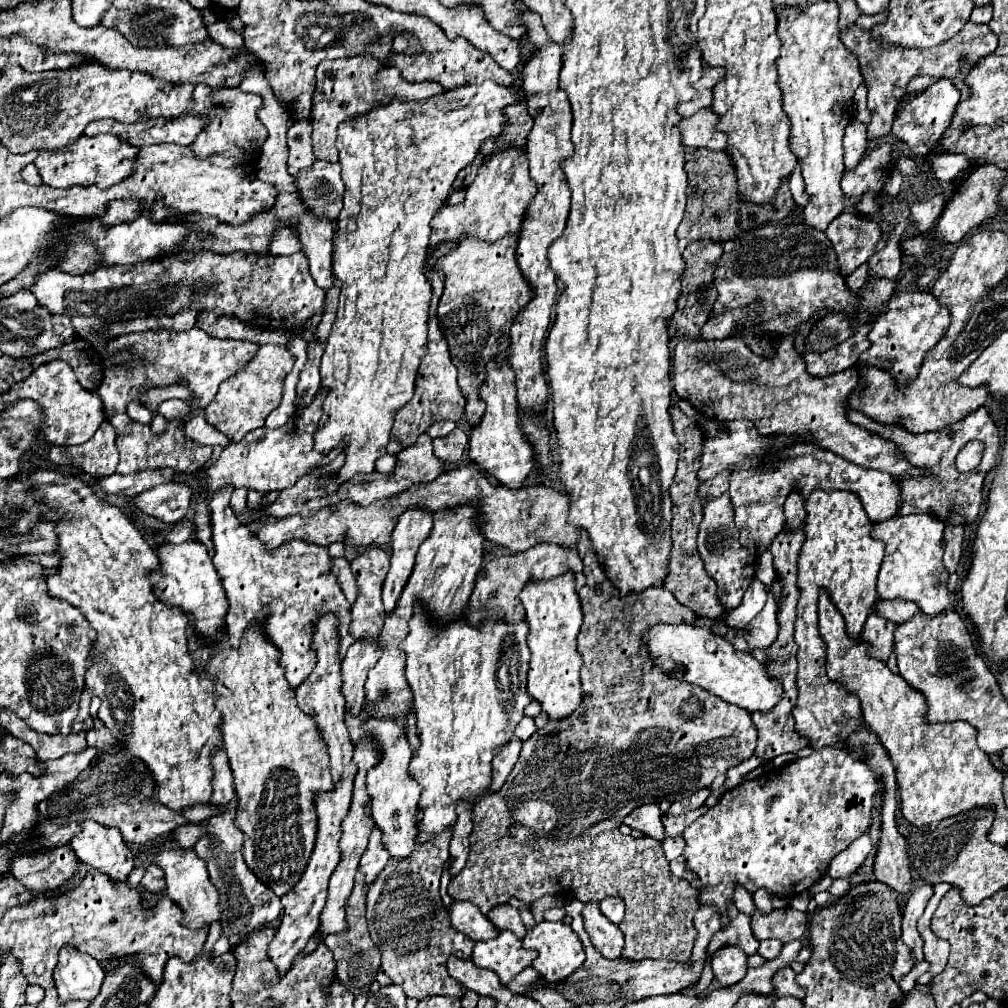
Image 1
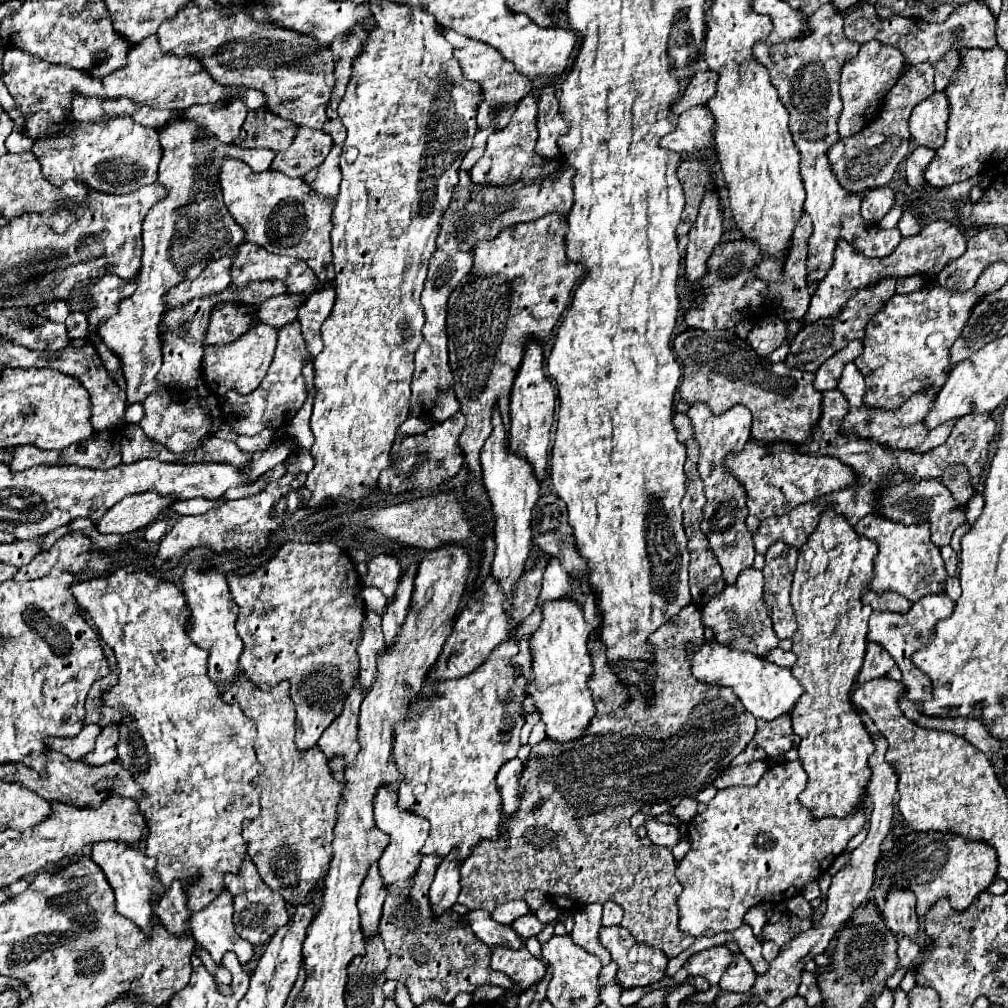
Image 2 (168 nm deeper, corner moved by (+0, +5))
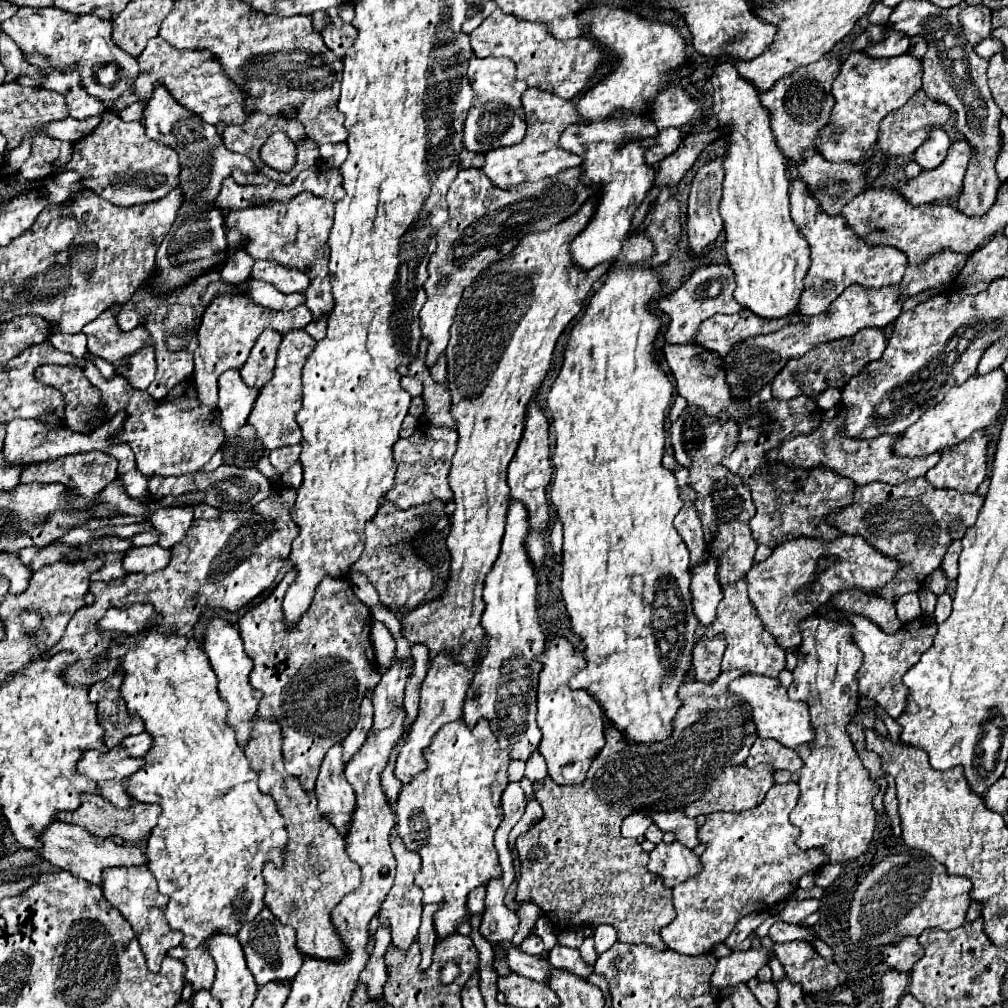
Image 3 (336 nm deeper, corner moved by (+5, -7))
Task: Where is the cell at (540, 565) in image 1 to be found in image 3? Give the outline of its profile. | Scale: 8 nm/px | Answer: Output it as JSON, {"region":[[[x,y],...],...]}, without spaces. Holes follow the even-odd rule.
{"region":[[[478,652],[478,658],[474,662],[472,668],[466,668],[462,664],[456,664],[450,654],[438,654],[432,662],[432,666],[428,668],[428,674],[426,674],[426,680],[422,682],[422,690],[420,690],[420,714],[418,714],[418,720],[412,724],[410,728],[410,736],[406,740],[406,744],[402,746],[400,750],[400,756],[398,756],[398,762],[396,762],[396,770],[394,770],[394,776],[406,784],[406,782],[412,782],[412,778],[420,772],[424,772],[424,750],[428,748],[428,744],[432,742],[436,730],[440,730],[440,726],[448,724],[448,722],[454,722],[456,718],[462,718],[462,706],[464,706],[464,698],[466,698],[466,690],[474,678],[474,670],[478,666],[482,658],[482,652]]]}

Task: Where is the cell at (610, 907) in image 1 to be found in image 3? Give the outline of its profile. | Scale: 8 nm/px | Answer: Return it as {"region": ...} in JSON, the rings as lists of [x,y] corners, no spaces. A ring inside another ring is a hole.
{"region":[[[606,924],[598,926],[594,932],[594,940],[596,940],[596,952],[602,954],[616,942],[616,930],[612,926],[606,926]]]}

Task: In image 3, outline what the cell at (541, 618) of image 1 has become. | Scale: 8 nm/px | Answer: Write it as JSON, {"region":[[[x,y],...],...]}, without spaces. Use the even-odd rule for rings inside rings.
{"region":[[[554,638],[538,660],[544,666],[538,684],[538,726],[542,730],[538,752],[544,756],[548,776],[556,784],[580,786],[586,780],[592,758],[604,748],[604,712],[586,690],[568,688],[570,678],[586,666],[586,660],[582,654],[576,654],[566,638]]]}

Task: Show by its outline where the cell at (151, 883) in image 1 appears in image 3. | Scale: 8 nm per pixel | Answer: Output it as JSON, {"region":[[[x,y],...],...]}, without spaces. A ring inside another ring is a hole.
{"region":[[[176,946],[168,952],[168,956],[184,962],[184,966],[186,966],[184,978],[192,986],[194,994],[196,994],[196,990],[202,990],[202,988],[210,990],[212,988],[216,964],[212,962],[212,956],[208,954],[208,950],[204,950],[204,948],[188,950],[188,948]]]}

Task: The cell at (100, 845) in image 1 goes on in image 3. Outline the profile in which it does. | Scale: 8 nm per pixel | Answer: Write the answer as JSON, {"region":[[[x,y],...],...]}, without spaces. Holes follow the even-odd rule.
{"region":[[[138,866],[138,868],[108,868],[104,870],[104,884],[102,884],[102,892],[104,898],[120,910],[120,914],[132,924],[138,942],[142,946],[142,952],[146,956],[148,962],[148,970],[150,972],[158,972],[160,964],[166,956],[166,952],[174,946],[178,946],[182,942],[182,934],[178,930],[172,930],[168,926],[168,920],[164,918],[164,908],[168,904],[168,896],[162,896],[158,892],[156,880],[150,874],[150,870],[146,866]]]}

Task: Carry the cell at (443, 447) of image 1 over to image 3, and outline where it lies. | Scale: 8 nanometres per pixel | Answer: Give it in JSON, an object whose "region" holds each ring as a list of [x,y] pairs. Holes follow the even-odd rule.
{"region":[[[426,426],[418,428],[410,438],[400,438],[394,446],[394,460],[398,464],[396,470],[396,486],[386,494],[386,500],[394,502],[402,510],[430,502],[434,498],[440,498],[448,504],[452,504],[452,490],[448,484],[448,470],[450,462],[456,450],[458,432],[438,426]]]}

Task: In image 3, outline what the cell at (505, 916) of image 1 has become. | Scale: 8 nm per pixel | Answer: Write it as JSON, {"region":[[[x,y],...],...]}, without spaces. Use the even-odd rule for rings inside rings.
{"region":[[[530,936],[530,938],[526,938],[526,940],[522,942],[520,950],[526,952],[526,954],[544,954],[546,948],[544,948],[544,944],[542,944],[542,940],[540,940],[538,936]]]}

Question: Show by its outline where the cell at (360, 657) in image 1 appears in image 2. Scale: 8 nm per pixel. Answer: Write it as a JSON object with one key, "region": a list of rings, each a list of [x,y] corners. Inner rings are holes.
{"region":[[[359,674],[353,678],[353,686],[349,694],[343,700],[343,710],[341,714],[327,726],[325,734],[319,738],[319,748],[331,758],[333,754],[345,756],[347,766],[355,760],[359,742],[357,742],[357,730],[359,730],[359,704],[361,704],[363,692],[361,692],[361,680]]]}

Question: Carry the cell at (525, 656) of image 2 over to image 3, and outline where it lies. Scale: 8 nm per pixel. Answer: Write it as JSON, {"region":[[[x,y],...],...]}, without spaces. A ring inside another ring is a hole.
{"region":[[[510,502],[500,556],[484,584],[484,656],[476,666],[464,704],[464,722],[468,726],[476,726],[480,718],[488,720],[498,740],[504,740],[504,746],[508,746],[510,758],[524,762],[538,750],[540,744],[540,728],[536,724],[536,682],[540,674],[538,656],[544,652],[546,644],[546,636],[536,614],[538,582],[524,548],[526,534],[528,512],[520,502]]]}

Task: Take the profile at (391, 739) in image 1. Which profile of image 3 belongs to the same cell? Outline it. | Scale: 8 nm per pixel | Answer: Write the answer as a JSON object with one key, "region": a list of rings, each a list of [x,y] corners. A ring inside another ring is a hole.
{"region":[[[392,838],[390,846],[392,846],[394,858],[398,862],[396,880],[394,880],[392,890],[388,892],[388,898],[384,900],[384,904],[382,904],[380,912],[378,912],[378,920],[380,920],[380,924],[388,926],[390,934],[392,934],[392,944],[396,948],[400,948],[400,950],[408,950],[412,946],[412,942],[416,940],[416,936],[418,936],[420,914],[422,914],[422,904],[420,904],[422,894],[420,894],[420,888],[414,884],[414,876],[420,872],[420,856],[410,852],[400,838]]]}

